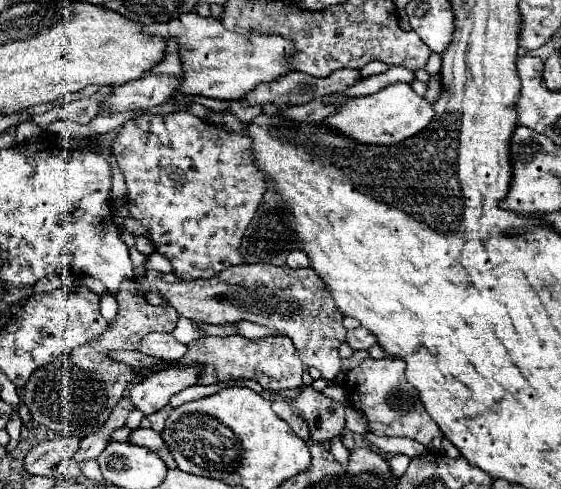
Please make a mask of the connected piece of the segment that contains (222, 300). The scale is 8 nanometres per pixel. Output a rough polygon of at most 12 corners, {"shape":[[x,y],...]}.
{"shape":[[241,264],[211,280],[147,272],[179,316],[249,320],[341,374],[343,314],[311,268]]}

